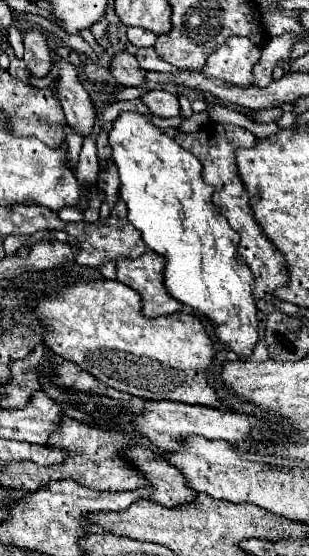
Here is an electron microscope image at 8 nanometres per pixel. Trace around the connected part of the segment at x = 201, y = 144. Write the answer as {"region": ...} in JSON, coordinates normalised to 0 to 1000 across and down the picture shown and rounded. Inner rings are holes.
{"region":[[[699,219],[699,223],[673,223],[673,227],[647,230],[641,237],[621,237],[621,241],[576,241],[563,252],[589,266],[621,273],[654,291],[654,299],[660,299],[660,306],[654,306],[660,327],[686,331],[699,338],[699,345],[686,353],[686,363],[693,363],[699,378],[718,388],[731,388],[738,403],[777,421],[770,457],[790,464],[790,475],[816,486],[816,496],[828,504],[822,536],[828,540],[854,540],[854,543],[893,543],[887,525],[939,507],[926,464],[913,460],[913,453],[893,442],[880,442],[880,435],[854,421],[848,406],[828,399],[816,371],[809,371],[809,360],[803,360],[803,345],[796,345],[790,327],[783,327],[783,320],[770,313],[764,281],[757,281],[757,273],[770,266],[828,263],[828,245],[816,237],[803,237],[796,230],[777,230],[777,227],[757,227],[757,223],[706,223]]]}

